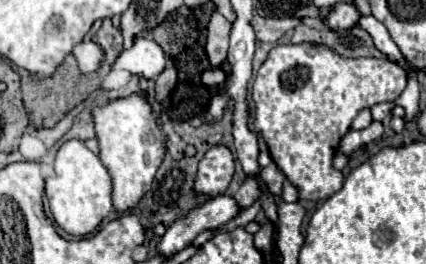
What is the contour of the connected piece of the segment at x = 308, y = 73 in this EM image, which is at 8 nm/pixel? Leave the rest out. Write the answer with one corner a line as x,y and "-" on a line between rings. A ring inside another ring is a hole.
276,45
262,63
254,85
254,131
266,141
270,157
298,189
302,201
334,195
344,177
332,167
340,139
360,109
394,101
406,87
406,71
388,59
344,59
324,45

